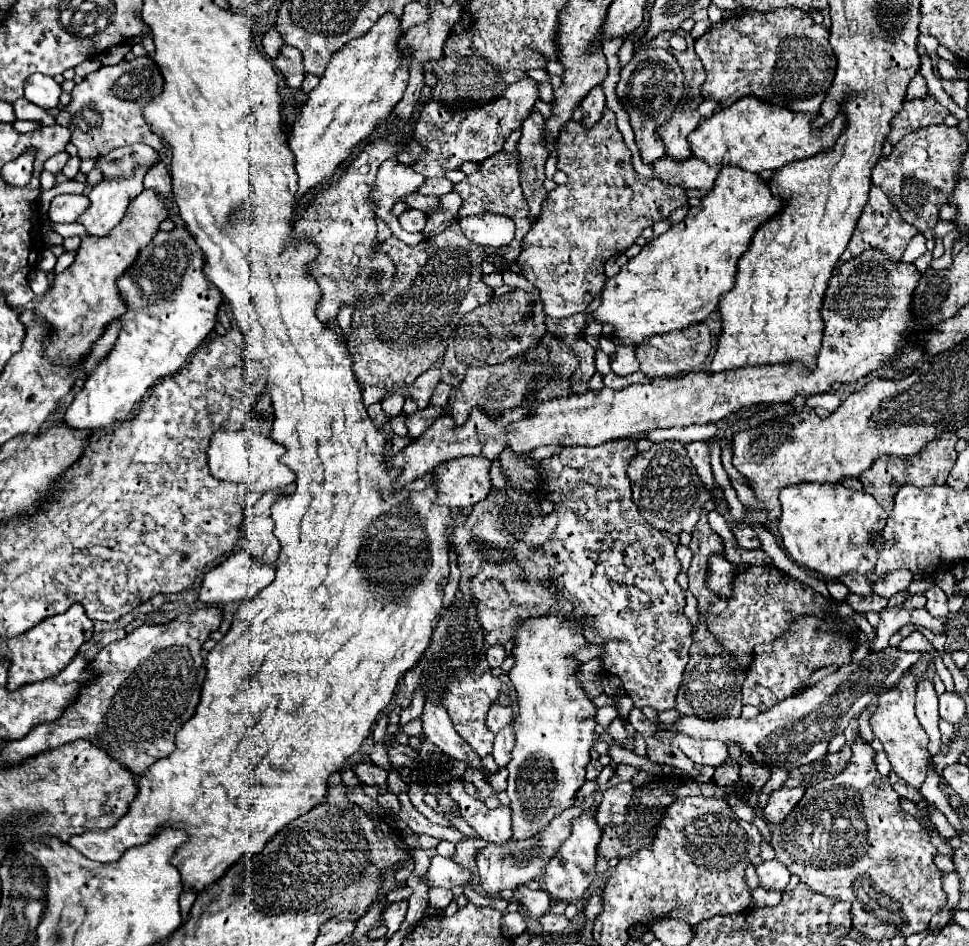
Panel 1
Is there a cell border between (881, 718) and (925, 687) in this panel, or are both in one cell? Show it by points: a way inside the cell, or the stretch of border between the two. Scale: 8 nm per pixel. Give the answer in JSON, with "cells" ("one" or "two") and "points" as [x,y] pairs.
{"cells":"two","points":[[920,679],[916,693],[916,715],[928,734],[928,751],[931,753],[931,756]]}

